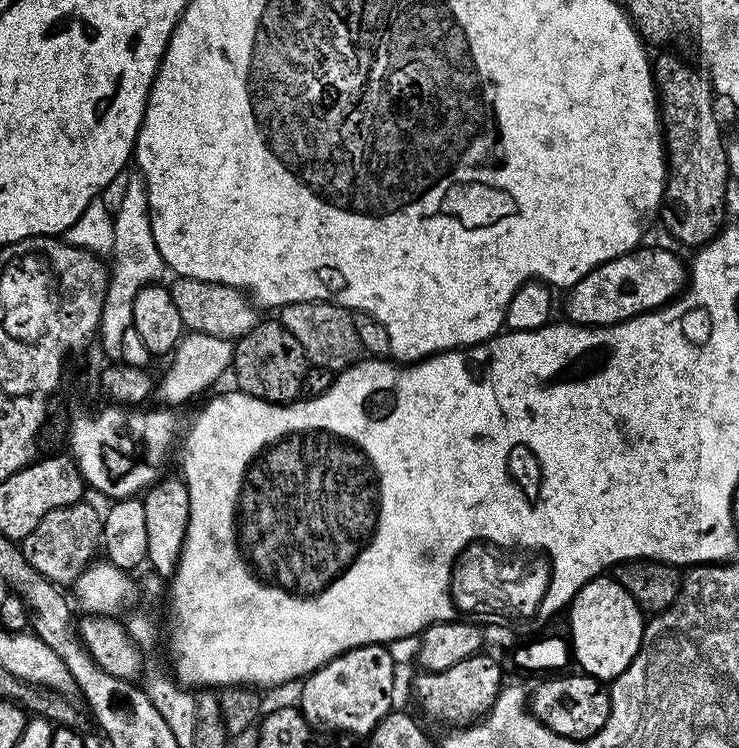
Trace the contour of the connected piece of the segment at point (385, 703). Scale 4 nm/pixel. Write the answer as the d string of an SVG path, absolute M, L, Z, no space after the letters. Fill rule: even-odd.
M363 644L342 656L335 656L329 664L307 677L303 681L304 697L298 701L305 718L320 730L371 732L382 713L394 708L392 691L396 688L396 664L388 651L382 644Z

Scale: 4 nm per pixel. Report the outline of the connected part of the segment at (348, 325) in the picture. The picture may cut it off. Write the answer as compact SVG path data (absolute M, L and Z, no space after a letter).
M330 300L286 304L279 309L278 322L286 330L290 330L294 338L298 338L298 346L302 346L313 369L325 368L331 374L339 374L361 359L362 349L358 342L358 330L354 330L352 312L341 304L333 304Z

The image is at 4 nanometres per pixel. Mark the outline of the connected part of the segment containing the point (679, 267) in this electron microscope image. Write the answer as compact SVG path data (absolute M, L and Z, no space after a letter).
M637 247L635 250L622 254L610 262L600 264L590 274L583 276L573 288L567 289L564 300L564 312L573 324L585 326L615 326L623 320L651 312L653 308L662 308L672 303L686 287L686 264L683 264L672 252L664 248Z

